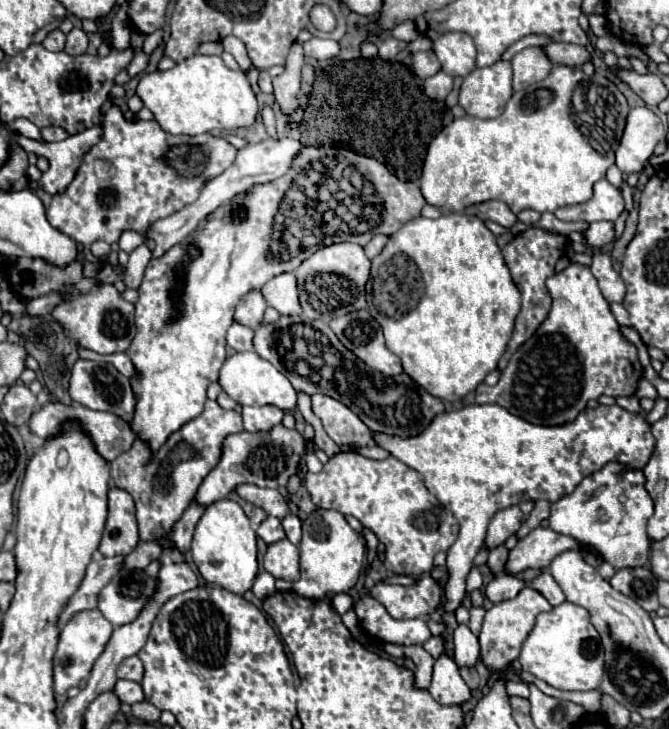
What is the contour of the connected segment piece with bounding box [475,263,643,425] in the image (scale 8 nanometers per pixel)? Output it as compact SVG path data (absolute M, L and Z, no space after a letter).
M571 263L567 269L547 279L547 289L553 299L547 319L539 325L537 333L511 355L509 365L503 369L497 385L489 387L481 383L477 387L477 403L497 403L509 413L535 425L563 425L577 419L577 415L587 407L587 401L591 399L599 399L601 395L635 395L637 381L643 375L643 367L637 359L637 349L627 343L619 333L619 323L609 311L609 303L603 297L597 279L591 275L589 267Z

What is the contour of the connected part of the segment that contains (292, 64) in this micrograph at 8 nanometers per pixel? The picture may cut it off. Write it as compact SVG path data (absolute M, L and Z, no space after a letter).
M296 41L295 45L290 47L283 75L273 79L275 101L287 117L291 117L291 113L295 113L299 106L307 101L307 97L300 91L304 57L303 45Z

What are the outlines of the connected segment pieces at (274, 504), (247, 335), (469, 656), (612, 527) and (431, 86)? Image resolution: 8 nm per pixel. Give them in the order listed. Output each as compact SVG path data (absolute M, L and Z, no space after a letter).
M239 485L237 487L237 493L247 499L249 503L261 507L267 515L271 517L277 517L277 519L283 519L291 513L289 509L289 503L285 501L285 497L277 491L277 489L261 489L261 487L255 487L255 485Z
M233 323L227 331L227 345L235 351L253 351L253 329Z
M459 625L455 629L453 643L455 643L453 661L457 663L457 667L473 667L479 659L479 643L467 625Z
M607 463L601 471L585 477L571 495L563 495L551 505L549 527L555 533L573 537L601 555L615 569L641 567L649 561L647 519L653 515L653 499L645 489L641 469L629 469L623 463Z
M439 71L437 75L425 79L423 89L425 89L425 95L427 95L429 99L443 101L443 99L449 95L449 91L453 89L453 77L447 75L447 73L443 73L443 71Z

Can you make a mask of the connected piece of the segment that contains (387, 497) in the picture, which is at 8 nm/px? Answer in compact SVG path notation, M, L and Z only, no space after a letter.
M339 451L333 455L319 473L305 473L305 487L311 501L321 509L335 509L343 515L357 517L367 529L371 529L377 539L385 545L385 569L397 575L423 575L433 569L433 557L439 551L447 551L459 533L459 521L449 509L445 509L423 485L421 475L409 469L395 457L383 461L367 459L355 451Z

